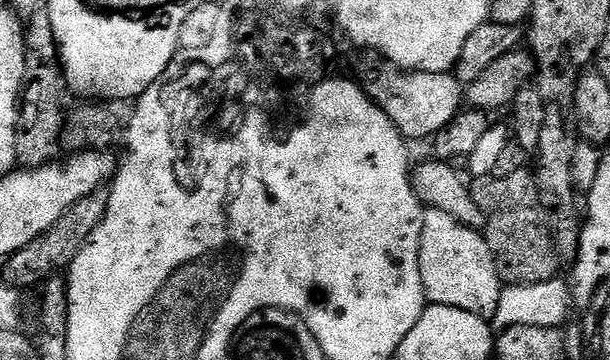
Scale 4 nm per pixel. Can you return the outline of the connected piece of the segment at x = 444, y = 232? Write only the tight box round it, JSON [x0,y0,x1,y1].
[418,208,504,318]

